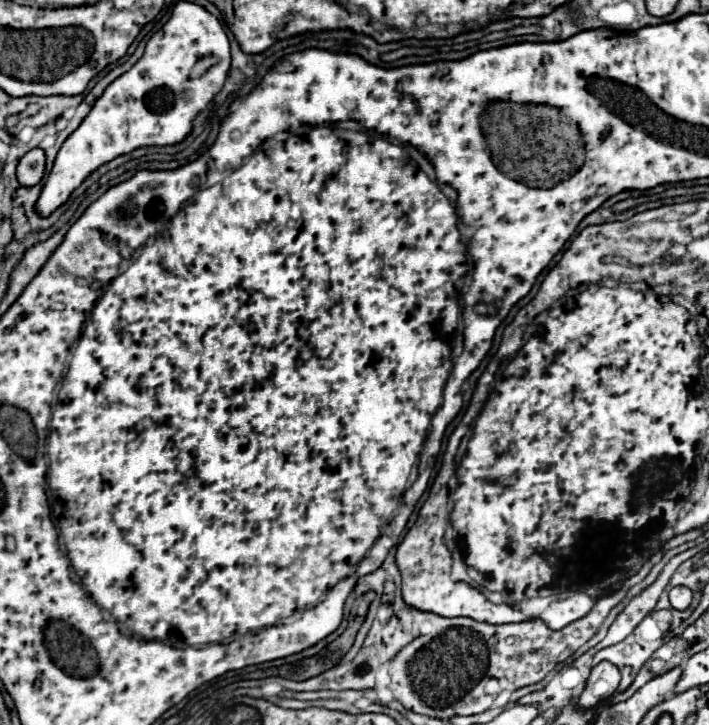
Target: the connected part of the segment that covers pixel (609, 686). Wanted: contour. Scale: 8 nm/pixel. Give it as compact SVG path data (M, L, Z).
M608 661L598 663L592 669L592 673L586 681L586 687L578 699L578 709L592 709L602 699L608 699L616 691L618 681L620 681L620 673L618 673L616 665L610 665Z

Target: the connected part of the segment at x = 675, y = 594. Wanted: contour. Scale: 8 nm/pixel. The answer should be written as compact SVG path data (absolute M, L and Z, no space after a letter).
M672 587L670 589L670 603L674 609L686 609L692 601L692 591L688 587Z

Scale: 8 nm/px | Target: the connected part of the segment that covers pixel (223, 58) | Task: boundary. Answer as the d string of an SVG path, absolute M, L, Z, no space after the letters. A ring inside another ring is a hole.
M178 1L168 23L152 35L140 61L122 77L106 87L82 125L64 141L54 167L42 187L38 211L50 215L66 203L70 193L102 163L130 153L144 145L174 145L182 141L192 127L194 117L222 89L230 69L230 41L220 21L204 7ZM216 57L218 63L200 69L202 59ZM192 77L198 77L192 81Z

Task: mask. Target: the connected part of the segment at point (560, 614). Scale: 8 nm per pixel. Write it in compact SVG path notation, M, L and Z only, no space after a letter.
M568 597L568 599L554 599L544 613L544 621L550 629L562 629L568 623L584 617L594 607L594 599L588 597Z

